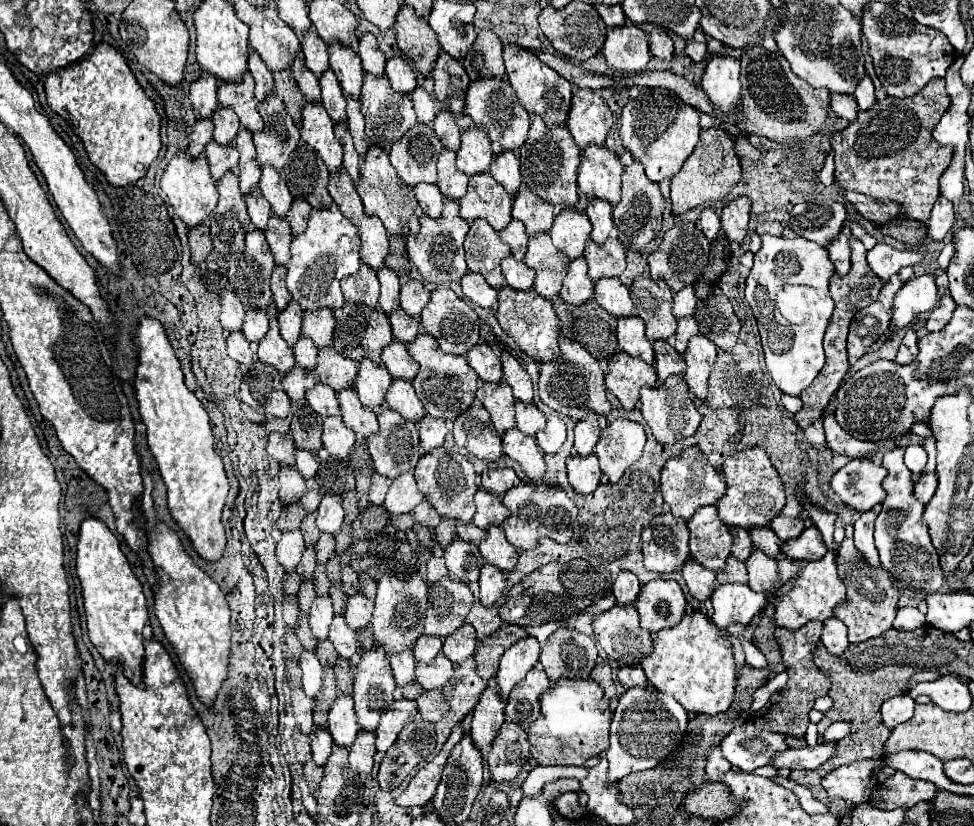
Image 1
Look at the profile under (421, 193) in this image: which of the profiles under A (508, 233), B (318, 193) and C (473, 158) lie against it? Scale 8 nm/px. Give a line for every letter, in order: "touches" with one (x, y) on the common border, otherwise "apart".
A: apart
B: apart
C: apart

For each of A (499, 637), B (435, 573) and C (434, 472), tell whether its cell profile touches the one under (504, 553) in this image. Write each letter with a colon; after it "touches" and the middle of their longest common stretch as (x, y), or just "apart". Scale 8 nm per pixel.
A: apart
B: apart
C: apart

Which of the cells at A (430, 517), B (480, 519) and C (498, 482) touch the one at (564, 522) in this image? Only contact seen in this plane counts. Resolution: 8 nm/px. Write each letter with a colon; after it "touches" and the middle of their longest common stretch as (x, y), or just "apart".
A: apart
B: touches (507, 509)
C: touches (510, 489)

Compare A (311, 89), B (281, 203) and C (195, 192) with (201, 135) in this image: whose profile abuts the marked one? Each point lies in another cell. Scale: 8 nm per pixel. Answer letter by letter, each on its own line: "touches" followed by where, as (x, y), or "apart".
A: apart
B: apart
C: touches (192, 156)

